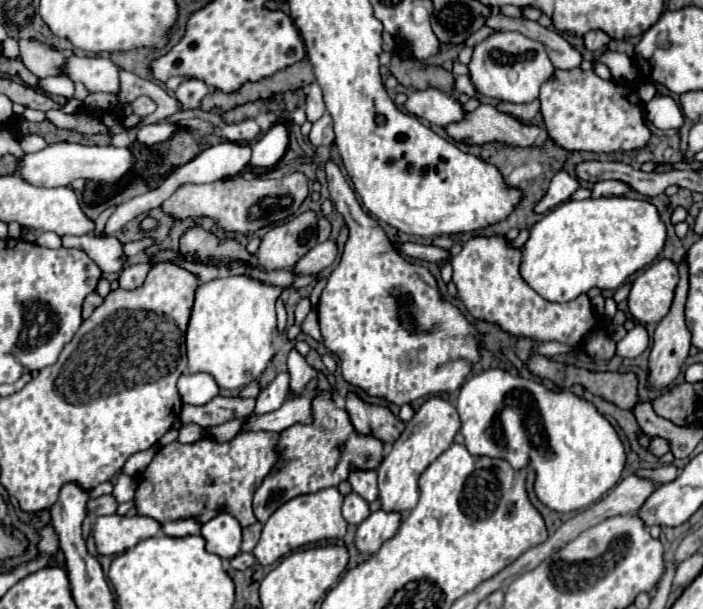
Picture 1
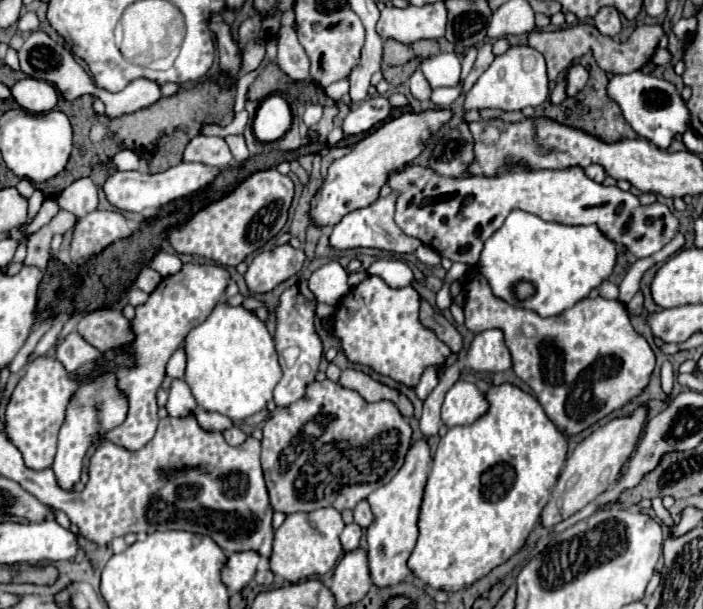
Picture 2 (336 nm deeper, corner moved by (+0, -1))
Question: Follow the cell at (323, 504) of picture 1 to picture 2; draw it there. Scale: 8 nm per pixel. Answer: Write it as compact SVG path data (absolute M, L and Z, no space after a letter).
M326 507L314 513L288 515L282 527L274 533L274 551L270 557L272 573L284 577L288 583L298 583L302 579L328 573L342 557L342 545L338 539L342 529L344 521L334 507Z

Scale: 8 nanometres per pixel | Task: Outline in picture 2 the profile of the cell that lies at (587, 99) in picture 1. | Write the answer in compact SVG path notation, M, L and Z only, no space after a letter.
M578 63L568 69L566 77L568 77L568 95L576 95L584 87L584 83L588 81L586 69L582 65L578 65Z

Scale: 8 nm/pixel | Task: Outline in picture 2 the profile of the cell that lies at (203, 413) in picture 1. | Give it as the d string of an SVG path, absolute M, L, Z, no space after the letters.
M232 427L232 429L224 431L224 439L226 439L226 443L228 443L228 445L238 447L240 443L244 443L244 441L246 441L246 433L244 433L240 427Z

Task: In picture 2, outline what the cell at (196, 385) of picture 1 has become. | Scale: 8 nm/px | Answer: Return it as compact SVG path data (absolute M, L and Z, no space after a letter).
M178 347L166 365L166 373L172 379L182 379L184 371L186 371L186 355L184 355L184 347Z

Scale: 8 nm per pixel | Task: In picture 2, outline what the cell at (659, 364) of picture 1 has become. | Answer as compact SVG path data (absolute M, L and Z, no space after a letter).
M640 407L634 411L634 415L624 419L612 419L610 423L598 427L592 435L588 435L584 441L576 445L572 455L566 461L566 469L562 471L550 503L542 511L542 527L550 529L558 525L560 521L572 517L582 507L586 507L590 501L594 501L600 493L604 493L620 475L622 465L630 459L632 451L636 449L636 443L642 435L642 427L646 421L646 407Z

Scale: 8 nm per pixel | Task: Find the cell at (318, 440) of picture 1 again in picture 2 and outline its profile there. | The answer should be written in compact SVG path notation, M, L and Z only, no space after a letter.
M330 379L308 385L306 395L286 409L276 409L272 419L264 423L262 439L262 469L274 511L296 513L334 507L336 511L354 509L376 487L386 485L404 465L410 447L412 427L392 401L368 403L354 389L346 389Z

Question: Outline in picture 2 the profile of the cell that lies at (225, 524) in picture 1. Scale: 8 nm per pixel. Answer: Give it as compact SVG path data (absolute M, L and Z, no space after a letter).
M254 551L232 553L228 555L228 563L222 569L222 581L230 591L242 591L254 577L260 555Z

